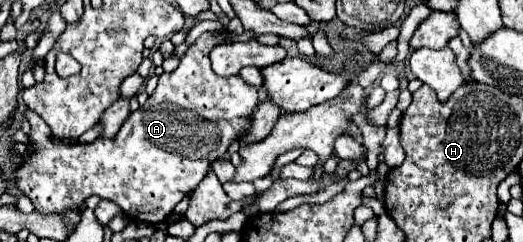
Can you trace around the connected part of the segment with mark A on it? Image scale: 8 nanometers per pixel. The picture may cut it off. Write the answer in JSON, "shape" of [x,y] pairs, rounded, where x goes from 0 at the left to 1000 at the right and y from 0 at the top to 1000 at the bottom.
{"shape":[[[432,116],[413,132],[390,132],[344,240],[344,264],[329,298],[314,298],[302,331],[294,388],[279,413],[272,446],[252,463],[233,512],[229,545],[207,579],[187,570],[176,595],[122,595],[99,570],[96,529],[65,463],[50,463],[61,521],[57,603],[65,636],[31,702],[31,752],[46,802],[65,835],[69,876],[122,876],[134,860],[153,860],[161,826],[176,802],[222,835],[233,876],[256,917],[302,926],[333,876],[333,851],[363,802],[382,744],[402,711],[409,661],[424,653],[447,579],[463,579],[463,554],[478,529],[478,471],[493,438],[493,372],[470,347],[463,322],[424,322],[409,306],[402,273],[402,207],[424,174],[440,174],[428,149],[440,140]]]}

